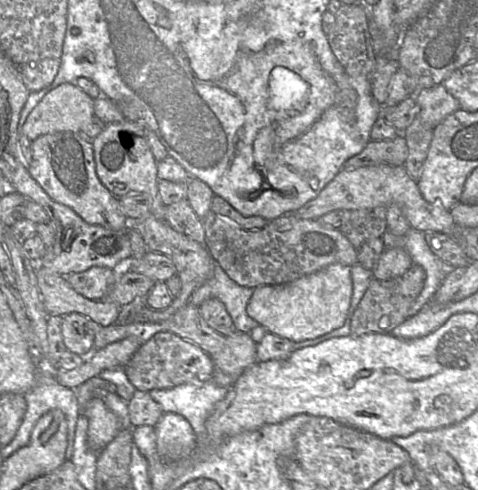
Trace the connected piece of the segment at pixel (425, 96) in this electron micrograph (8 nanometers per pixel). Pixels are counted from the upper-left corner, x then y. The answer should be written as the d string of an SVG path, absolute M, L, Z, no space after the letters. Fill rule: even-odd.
M443 84L419 90L415 99L419 106L419 118L426 128L433 129L447 116L460 109L459 101Z

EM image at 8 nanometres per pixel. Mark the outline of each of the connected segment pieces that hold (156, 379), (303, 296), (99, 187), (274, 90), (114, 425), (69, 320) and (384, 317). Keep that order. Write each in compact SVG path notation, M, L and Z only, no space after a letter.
M160 331L143 343L133 354L125 372L137 390L149 392L170 389L191 380L206 381L215 370L211 357L194 343L170 331Z
M335 263L289 283L255 288L247 305L247 314L268 333L298 343L343 327L352 295L351 267Z
M56 132L37 137L31 147L28 171L51 199L70 207L89 224L111 230L126 229L127 218L120 210L119 198L97 176L91 140L81 132Z
M275 66L269 74L268 107L274 111L296 112L305 101L307 84L295 72Z
M100 396L92 398L80 414L88 419L87 444L95 452L106 447L121 430L119 419Z
M78 312L62 316L61 333L65 348L73 353L90 356L94 351L95 323Z
M413 265L402 276L389 281L373 279L353 316L351 335L391 334L409 318L409 311L421 293L425 279L425 270L419 265Z

